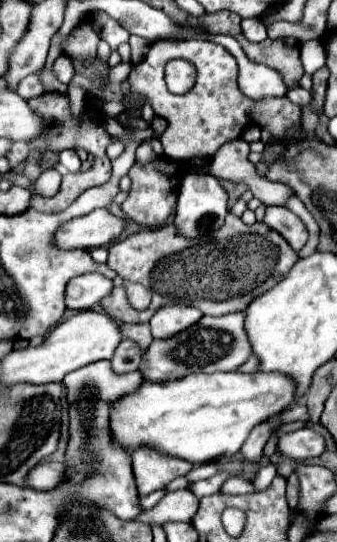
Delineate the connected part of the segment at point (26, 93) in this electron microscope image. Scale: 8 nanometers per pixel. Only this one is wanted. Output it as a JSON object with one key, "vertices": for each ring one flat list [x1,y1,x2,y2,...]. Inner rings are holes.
{"vertices":[[41,70,35,72,35,74,29,74,27,78,24,78,19,83,16,92,25,100,43,94,43,92,45,92,45,86,43,86,43,82,41,82]]}

